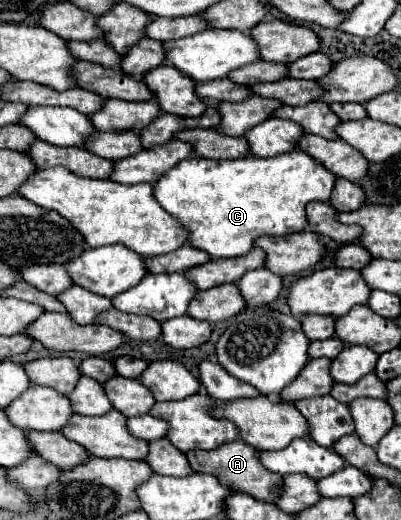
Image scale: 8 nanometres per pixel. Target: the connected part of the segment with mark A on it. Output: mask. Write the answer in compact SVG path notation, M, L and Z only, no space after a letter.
M238 439L232 443L224 443L218 449L212 451L190 451L188 461L192 465L192 469L196 473L208 473L218 477L222 483L230 485L236 491L248 493L260 501L270 501L274 503L280 497L280 487L282 487L282 477L278 477L276 473L270 473L260 461L258 461L258 453L256 449L252 449L252 445L248 445L246 441Z

